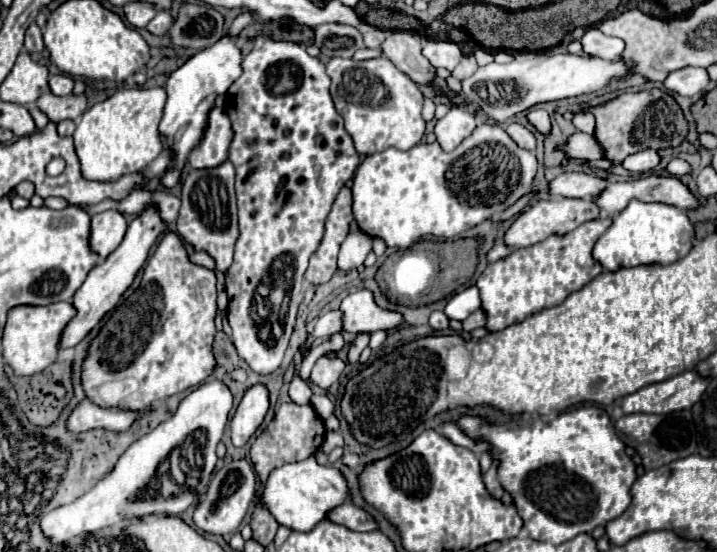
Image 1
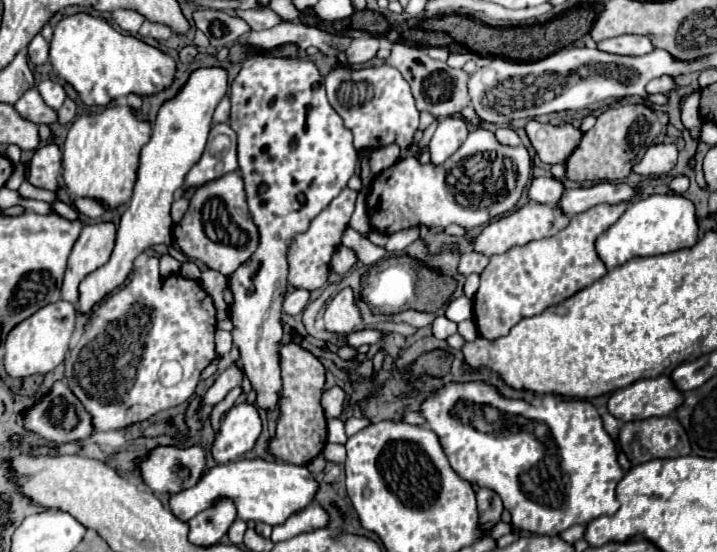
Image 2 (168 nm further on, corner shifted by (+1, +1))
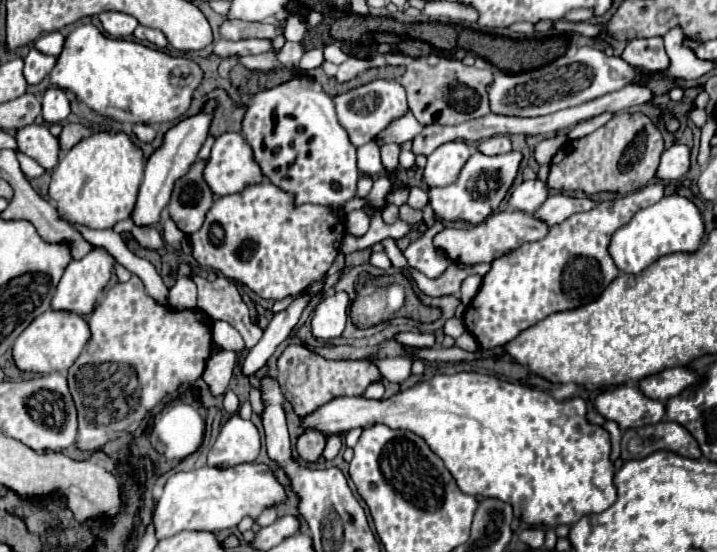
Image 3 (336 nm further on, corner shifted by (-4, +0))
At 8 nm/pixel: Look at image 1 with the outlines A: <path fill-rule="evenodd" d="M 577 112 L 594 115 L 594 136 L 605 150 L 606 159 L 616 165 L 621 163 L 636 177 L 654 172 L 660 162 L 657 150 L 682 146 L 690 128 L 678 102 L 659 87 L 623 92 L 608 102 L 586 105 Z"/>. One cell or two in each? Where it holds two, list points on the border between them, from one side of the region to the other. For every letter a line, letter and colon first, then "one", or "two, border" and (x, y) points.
A: two, border (657, 149), (643, 148), (635, 151), (626, 156), (621, 163)

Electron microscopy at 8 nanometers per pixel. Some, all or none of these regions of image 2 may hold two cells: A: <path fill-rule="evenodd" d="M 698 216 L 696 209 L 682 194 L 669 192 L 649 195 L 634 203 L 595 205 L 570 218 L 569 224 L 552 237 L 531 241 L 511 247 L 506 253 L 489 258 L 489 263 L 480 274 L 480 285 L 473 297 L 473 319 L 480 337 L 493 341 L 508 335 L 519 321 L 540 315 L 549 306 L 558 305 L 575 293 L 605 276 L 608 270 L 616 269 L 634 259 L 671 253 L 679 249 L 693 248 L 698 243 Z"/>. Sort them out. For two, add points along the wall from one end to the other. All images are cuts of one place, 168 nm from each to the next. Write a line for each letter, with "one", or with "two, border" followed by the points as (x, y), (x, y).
A: two, border (629, 203), (618, 219), (595, 240), (596, 253), (608, 269)

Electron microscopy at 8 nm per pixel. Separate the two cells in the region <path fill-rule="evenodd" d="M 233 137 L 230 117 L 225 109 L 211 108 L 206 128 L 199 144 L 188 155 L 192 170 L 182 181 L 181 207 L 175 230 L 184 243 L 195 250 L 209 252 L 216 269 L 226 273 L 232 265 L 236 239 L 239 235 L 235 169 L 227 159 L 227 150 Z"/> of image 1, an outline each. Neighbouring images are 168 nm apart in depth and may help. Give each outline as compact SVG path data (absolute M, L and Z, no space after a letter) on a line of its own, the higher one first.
M211 108L206 128L199 144L188 155L192 169L214 168L227 159L227 150L233 137L230 117L225 109Z
M226 159L214 168L192 169L182 181L181 190L181 207L175 230L188 246L209 252L216 269L226 273L232 265L239 235L234 165Z

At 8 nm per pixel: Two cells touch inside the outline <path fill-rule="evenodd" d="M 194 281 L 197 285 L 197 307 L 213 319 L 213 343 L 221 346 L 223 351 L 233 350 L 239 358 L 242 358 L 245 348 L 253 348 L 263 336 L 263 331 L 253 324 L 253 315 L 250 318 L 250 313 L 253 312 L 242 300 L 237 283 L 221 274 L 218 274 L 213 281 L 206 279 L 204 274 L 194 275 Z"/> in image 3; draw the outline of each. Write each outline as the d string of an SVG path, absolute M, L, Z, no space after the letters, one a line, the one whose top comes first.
M204 274L194 275L194 281L195 285L197 285L197 307L204 310L213 321L225 320L225 322L230 323L241 334L245 342L245 348L253 348L263 336L263 331L253 324L253 315L250 318L250 313L253 312L249 310L246 302L242 300L237 283L221 274L218 274L213 281L206 279Z
M215 320L212 323L212 340L223 351L233 350L239 358L245 352L245 342L238 330L225 320Z

